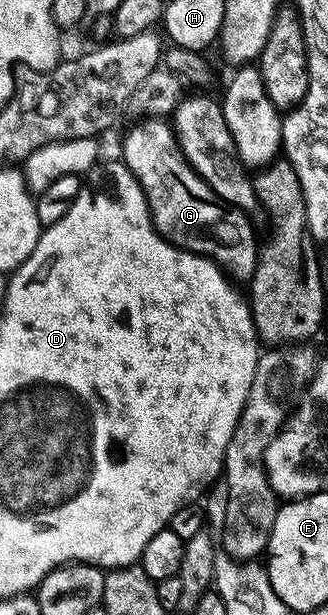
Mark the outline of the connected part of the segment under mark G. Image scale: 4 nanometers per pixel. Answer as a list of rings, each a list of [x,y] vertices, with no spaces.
[[[155,116],[143,120],[124,136],[121,161],[143,189],[155,231],[174,246],[210,258],[232,279],[250,280],[259,263],[261,246],[255,243],[248,215],[221,201],[206,180],[195,173],[181,152],[170,121]]]

